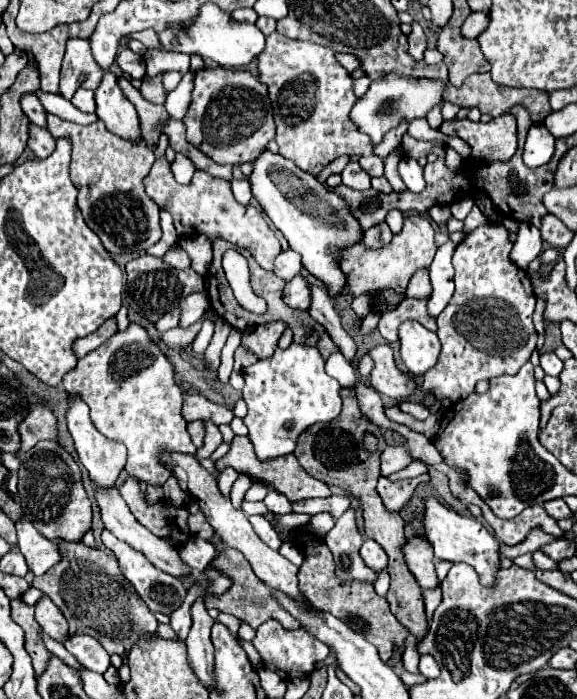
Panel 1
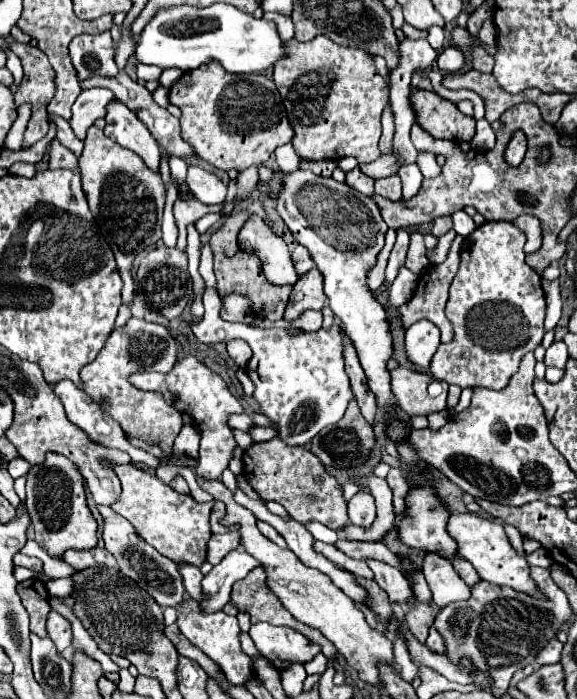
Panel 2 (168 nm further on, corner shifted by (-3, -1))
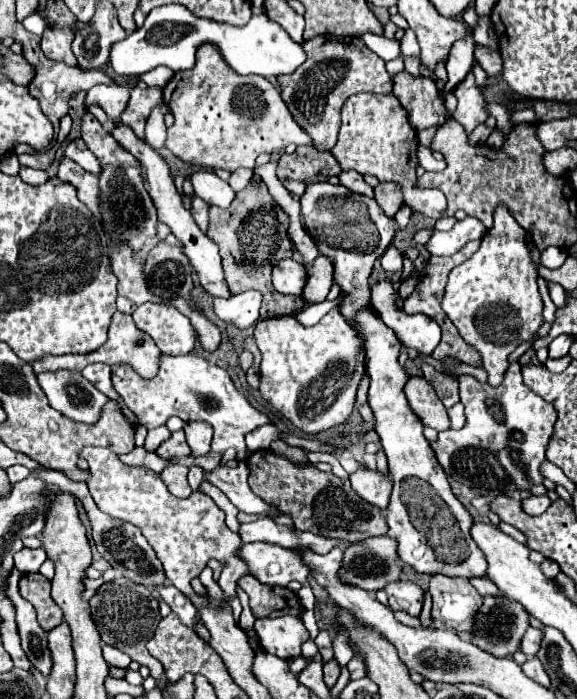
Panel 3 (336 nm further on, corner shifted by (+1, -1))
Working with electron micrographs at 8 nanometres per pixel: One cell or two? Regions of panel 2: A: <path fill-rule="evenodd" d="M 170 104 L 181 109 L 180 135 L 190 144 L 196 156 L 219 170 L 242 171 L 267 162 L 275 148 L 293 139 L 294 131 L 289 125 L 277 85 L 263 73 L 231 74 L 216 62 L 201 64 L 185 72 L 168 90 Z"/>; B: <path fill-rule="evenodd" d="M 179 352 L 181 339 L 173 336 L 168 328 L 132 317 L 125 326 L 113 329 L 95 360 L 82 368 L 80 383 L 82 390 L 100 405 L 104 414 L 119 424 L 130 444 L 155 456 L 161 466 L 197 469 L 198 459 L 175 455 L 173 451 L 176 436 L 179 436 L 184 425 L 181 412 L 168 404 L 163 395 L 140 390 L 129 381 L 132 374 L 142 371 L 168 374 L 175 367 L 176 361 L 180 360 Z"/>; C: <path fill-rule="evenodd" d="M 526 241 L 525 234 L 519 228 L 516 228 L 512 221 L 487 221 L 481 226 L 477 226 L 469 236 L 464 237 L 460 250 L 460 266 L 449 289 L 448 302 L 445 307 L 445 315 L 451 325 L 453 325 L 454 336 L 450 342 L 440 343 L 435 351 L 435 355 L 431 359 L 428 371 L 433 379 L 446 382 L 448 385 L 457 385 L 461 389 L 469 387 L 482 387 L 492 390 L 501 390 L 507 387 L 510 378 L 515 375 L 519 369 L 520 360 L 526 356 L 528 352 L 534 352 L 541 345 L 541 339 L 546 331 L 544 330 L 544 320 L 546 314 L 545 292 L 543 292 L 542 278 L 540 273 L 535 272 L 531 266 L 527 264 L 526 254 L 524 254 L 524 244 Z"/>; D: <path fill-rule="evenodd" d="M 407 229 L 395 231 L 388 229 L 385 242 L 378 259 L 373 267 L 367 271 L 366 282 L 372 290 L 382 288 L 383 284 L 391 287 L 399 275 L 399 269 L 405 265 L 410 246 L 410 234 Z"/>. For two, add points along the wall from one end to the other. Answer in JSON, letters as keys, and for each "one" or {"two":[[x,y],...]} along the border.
{"A":"one","B":"one","C":"one","D":{"two":[[396,231],[395,241],[390,249],[384,268],[384,283]]}}

